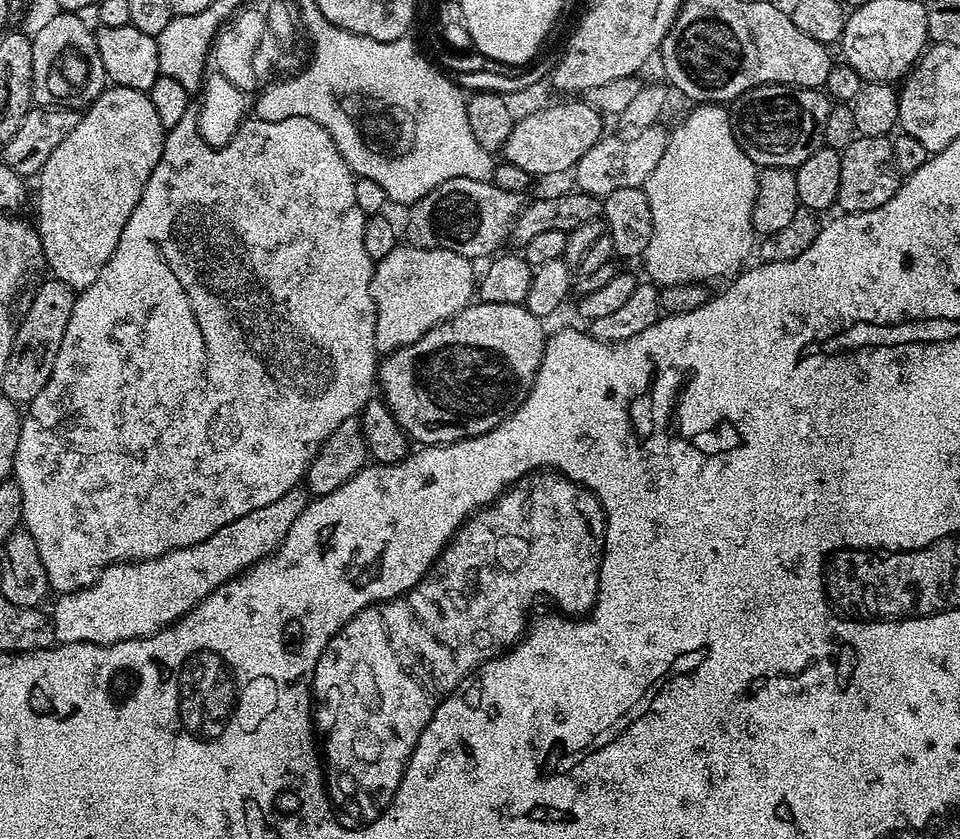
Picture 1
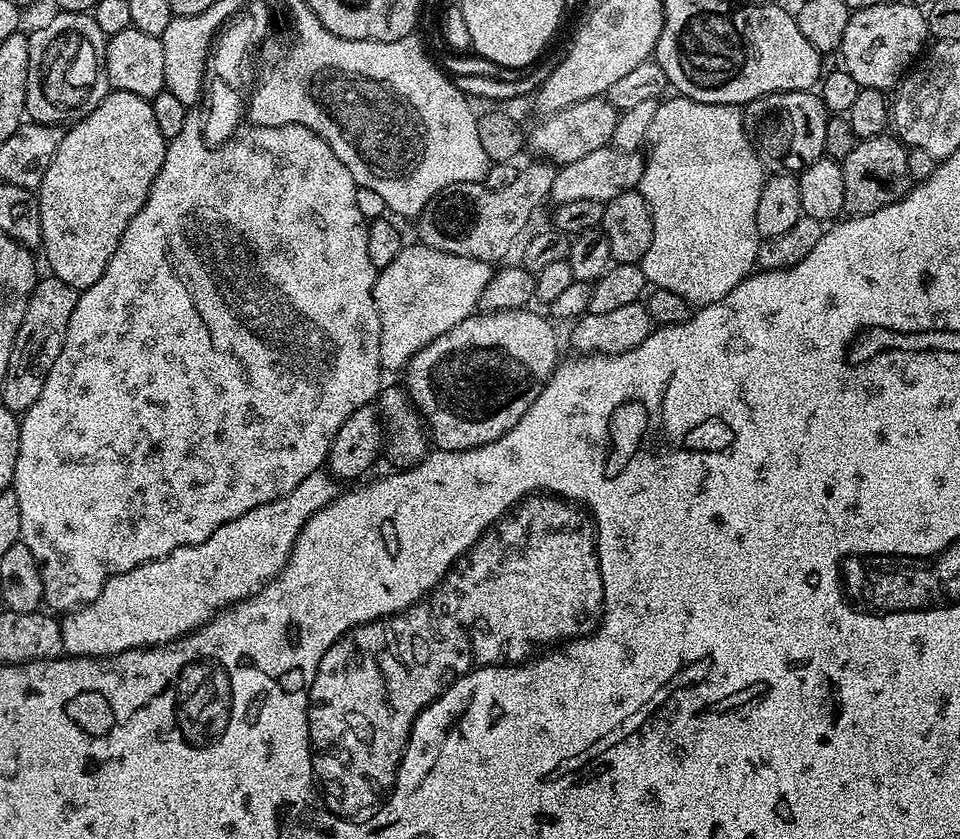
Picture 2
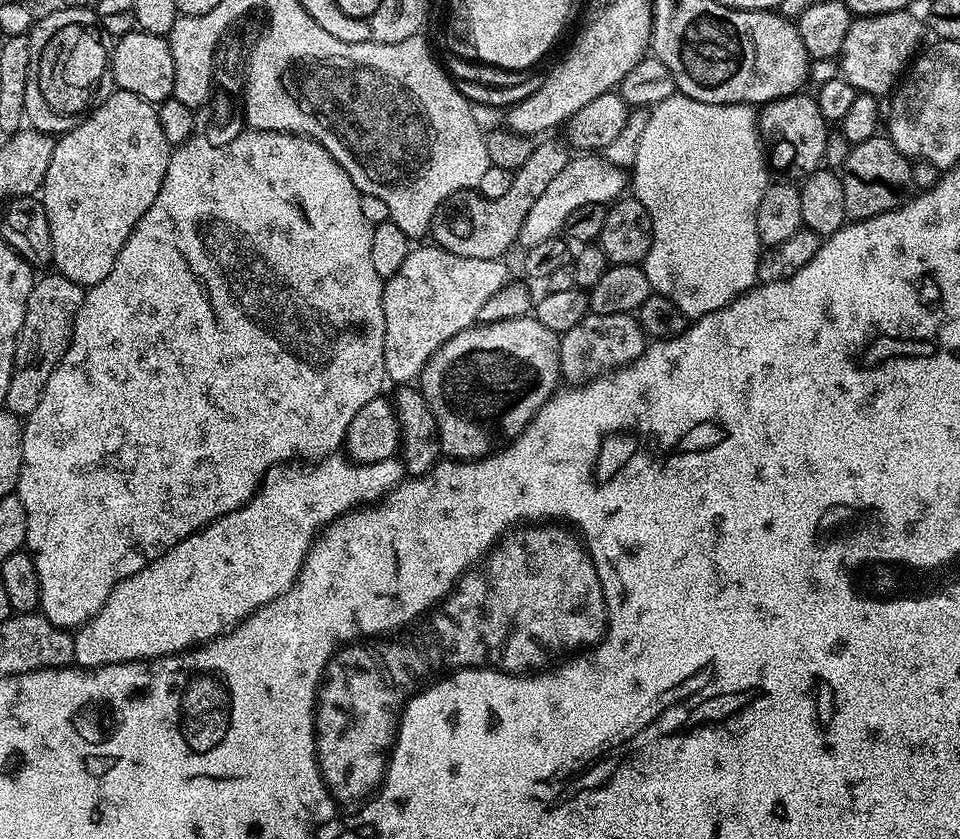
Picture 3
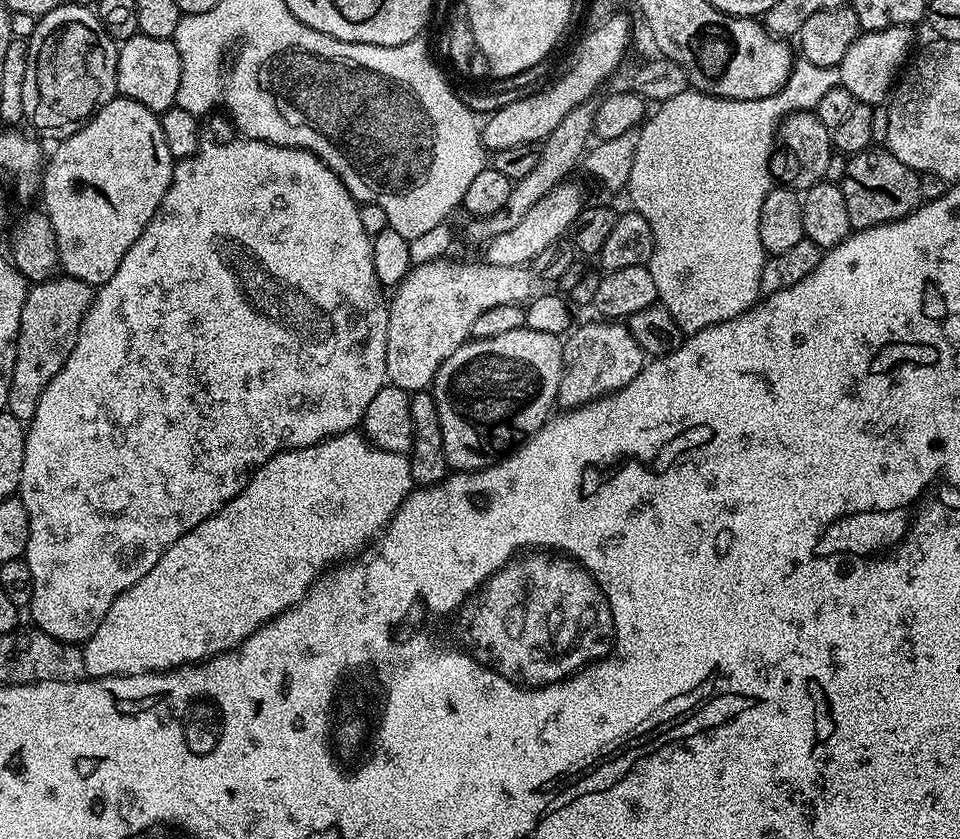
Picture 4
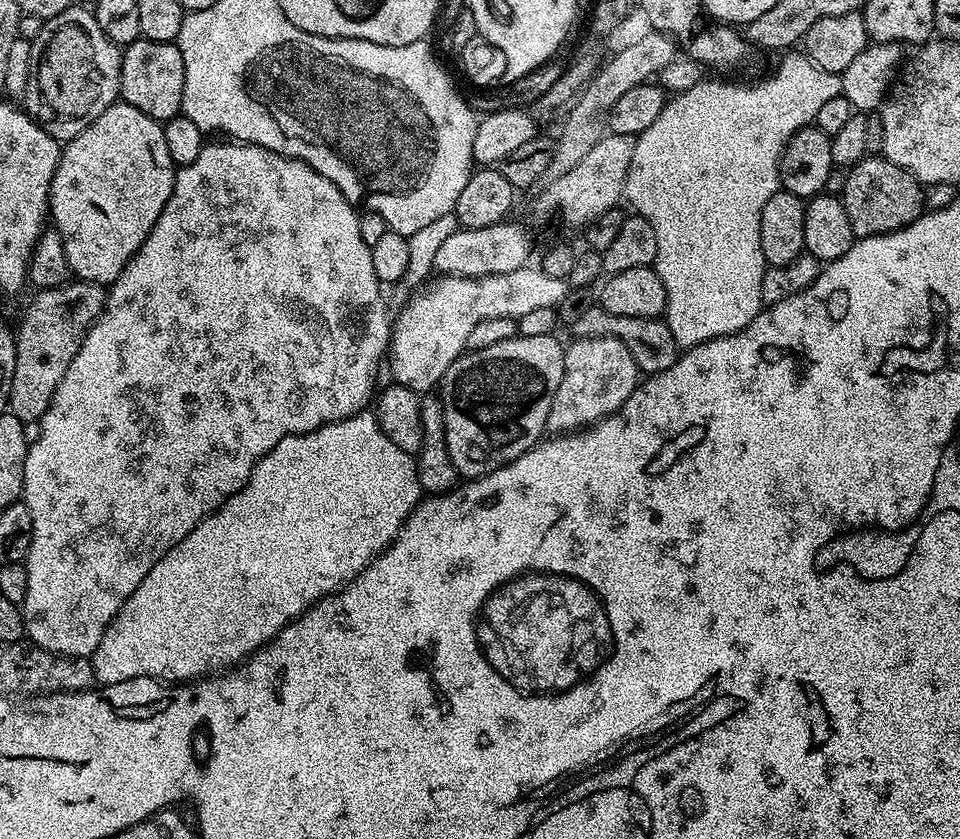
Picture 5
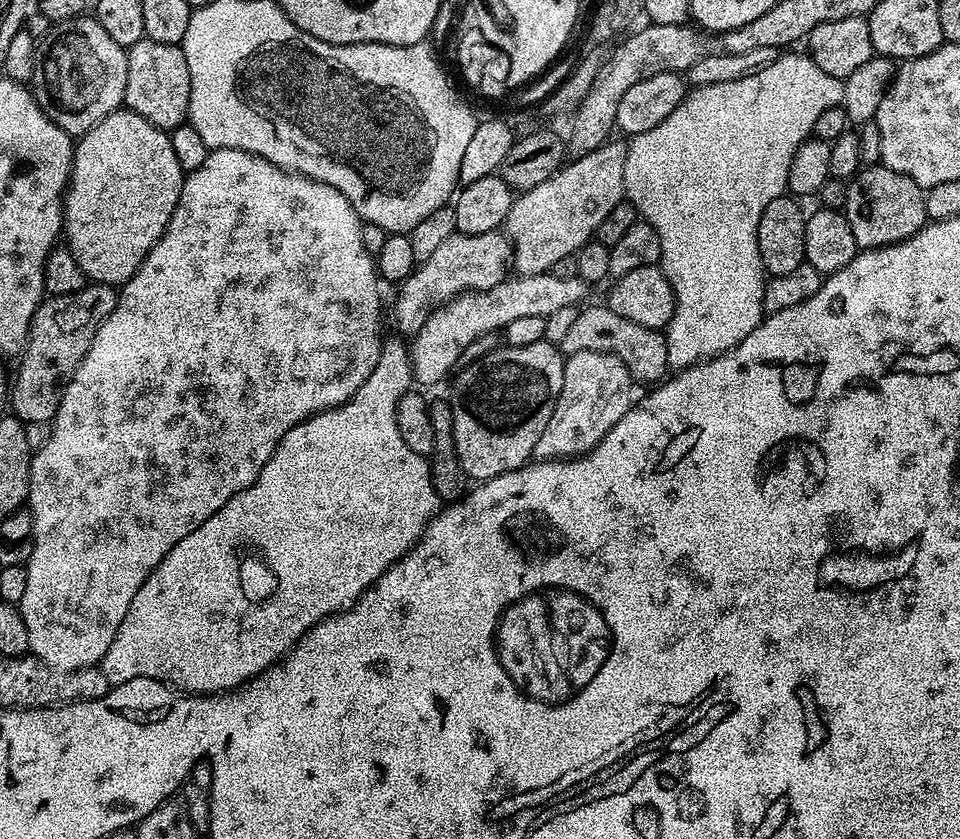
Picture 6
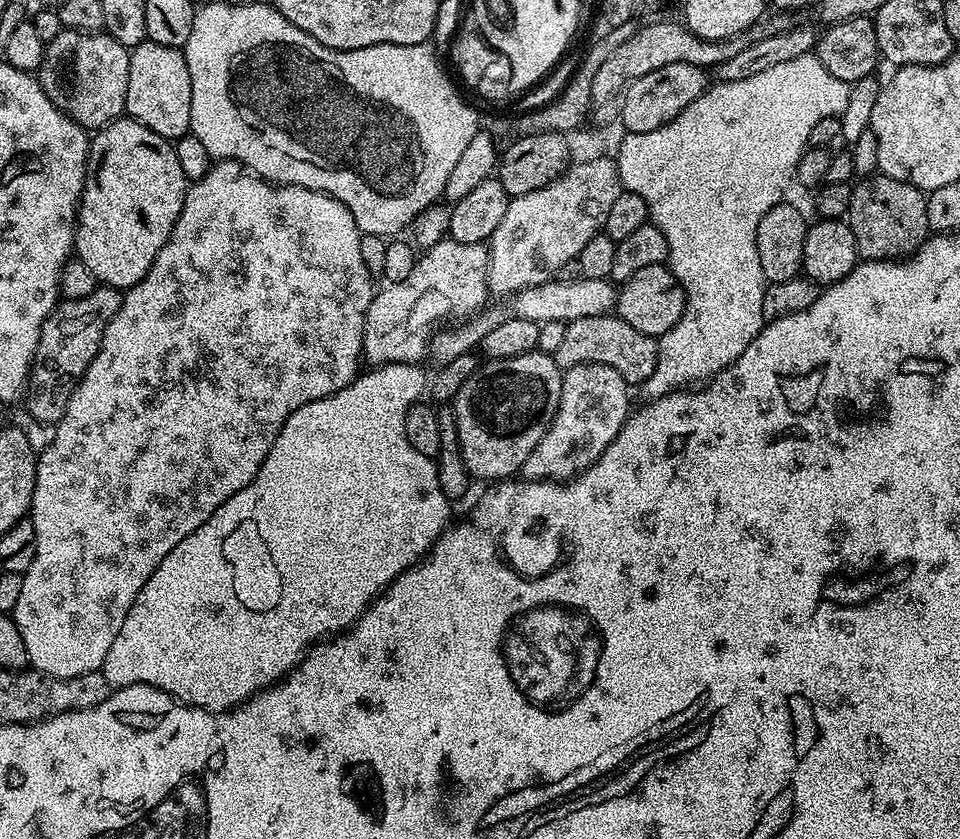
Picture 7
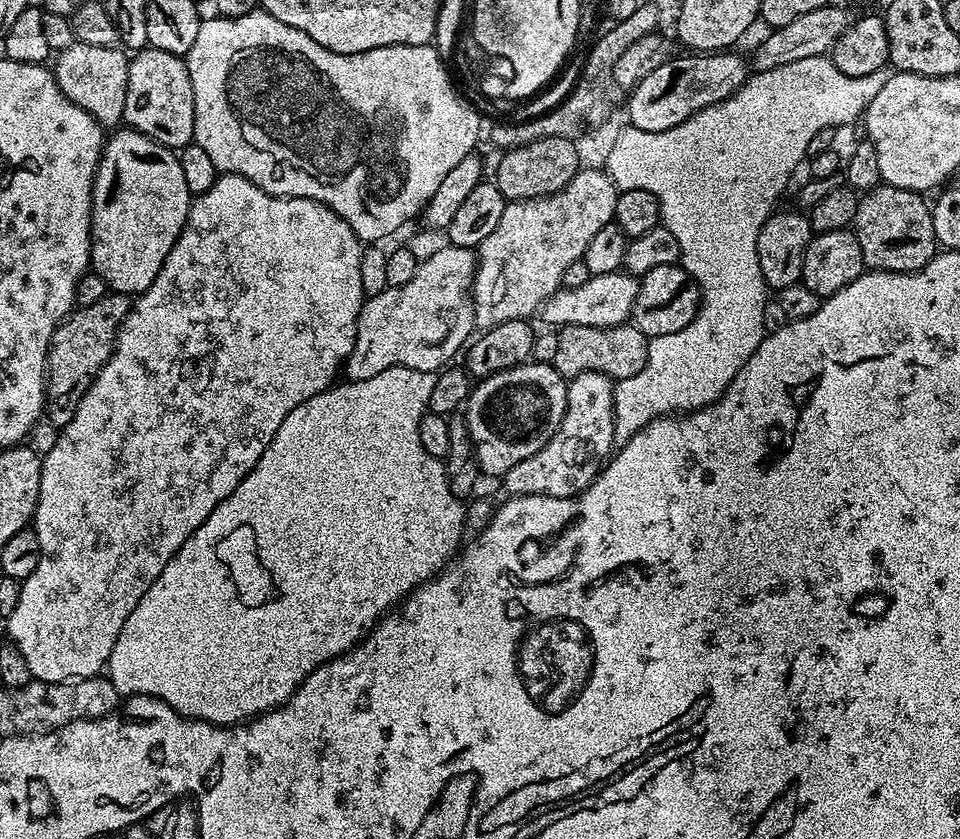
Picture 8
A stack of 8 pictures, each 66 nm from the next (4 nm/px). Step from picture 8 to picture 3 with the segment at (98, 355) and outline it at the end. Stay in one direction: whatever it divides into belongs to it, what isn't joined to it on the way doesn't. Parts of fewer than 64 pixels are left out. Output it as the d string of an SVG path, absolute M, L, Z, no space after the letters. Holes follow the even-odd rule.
M59 274L51 275L44 276L41 280L39 277L30 290L30 298L26 302L26 318L16 339L10 386L2 402L7 411L21 418L27 418L34 406L38 406L50 374L54 374L58 362L72 341L72 327L84 301L85 289L81 285L70 282L70 278Z

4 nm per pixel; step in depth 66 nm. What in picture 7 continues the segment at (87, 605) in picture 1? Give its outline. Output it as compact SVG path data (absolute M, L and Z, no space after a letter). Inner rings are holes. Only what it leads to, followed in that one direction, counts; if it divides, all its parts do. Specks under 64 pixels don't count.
M382 364L361 371L342 390L326 398L306 402L306 406L290 414L274 446L270 446L270 454L266 454L256 477L242 490L238 490L238 494L226 498L226 502L222 502L222 506L218 506L218 510L214 510L214 514L210 514L210 518L206 518L206 522L202 522L194 534L186 534L186 538L182 538L182 542L178 542L178 546L174 546L174 550L162 558L158 570L150 574L138 598L134 598L134 606L130 614L126 614L126 622L122 622L122 630L118 630L118 638L114 638L110 654L106 654L104 659L102 671L109 686L118 689L127 684L149 684L169 692L181 704L204 708L208 712L226 712L283 680L286 670L295 668L303 660L305 652L317 642L351 628L365 607L393 580L399 578L406 569L419 564L431 552L437 538L450 526L453 505L446 494L442 494L437 461L422 454L422 450L408 441L406 434L408 412L423 397L420 395L426 392L426 376L424 380L422 369L420 364Z

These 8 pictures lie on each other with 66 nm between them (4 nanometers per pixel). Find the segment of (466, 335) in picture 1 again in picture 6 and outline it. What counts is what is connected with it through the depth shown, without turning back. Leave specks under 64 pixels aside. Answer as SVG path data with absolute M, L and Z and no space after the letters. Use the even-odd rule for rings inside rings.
M545 339L521 348L497 346L478 362L460 368L452 384L452 417L458 462L469 481L489 480L533 459L534 442L550 422L552 404L562 390L566 357Z

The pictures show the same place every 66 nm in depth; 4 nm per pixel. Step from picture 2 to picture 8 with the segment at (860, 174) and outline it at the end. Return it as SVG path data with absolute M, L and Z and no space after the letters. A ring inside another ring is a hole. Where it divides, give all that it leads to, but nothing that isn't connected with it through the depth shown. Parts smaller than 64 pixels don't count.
M883 182L860 196L854 231L865 265L877 272L921 272L938 251L929 201L921 193Z

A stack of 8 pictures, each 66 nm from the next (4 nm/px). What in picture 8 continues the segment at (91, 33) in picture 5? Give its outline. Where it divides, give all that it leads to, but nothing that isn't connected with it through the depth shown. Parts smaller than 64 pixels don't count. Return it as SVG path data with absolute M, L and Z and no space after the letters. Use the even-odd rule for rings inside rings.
M73 42L69 48L58 53L55 59L54 75L58 90L62 90L62 94L74 102L74 106L80 106L86 110L86 114L93 116L101 128L115 129L123 121L126 110L129 53L120 46L107 48Z

